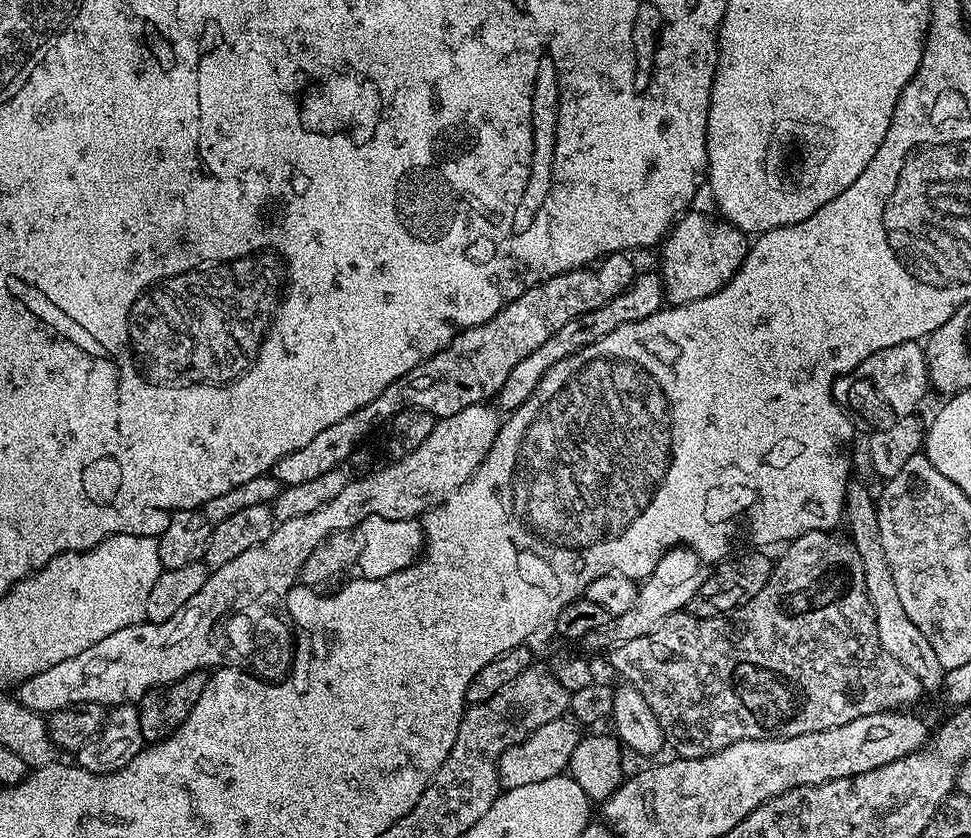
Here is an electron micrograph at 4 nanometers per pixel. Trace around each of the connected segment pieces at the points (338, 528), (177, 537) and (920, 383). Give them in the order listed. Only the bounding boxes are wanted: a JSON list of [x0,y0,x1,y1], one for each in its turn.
[[15,402,501,714],[158,474,282,570],[832,340,930,418]]

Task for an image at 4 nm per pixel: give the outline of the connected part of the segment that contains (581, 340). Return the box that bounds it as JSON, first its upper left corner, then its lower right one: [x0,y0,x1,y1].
[498,271,665,414]

